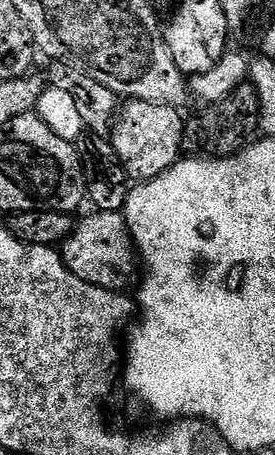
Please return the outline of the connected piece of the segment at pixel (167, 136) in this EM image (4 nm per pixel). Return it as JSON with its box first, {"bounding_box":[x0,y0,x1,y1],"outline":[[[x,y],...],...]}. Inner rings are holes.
{"bounding_box":[111,100,187,182],"outline":[[[129,100],[128,102],[122,103],[120,105],[119,111],[114,119],[111,129],[111,143],[113,145],[113,149],[115,150],[115,154],[119,158],[119,162],[125,168],[125,175],[130,181],[144,182],[146,180],[153,180],[154,178],[156,178],[156,176],[158,176],[160,172],[167,171],[169,168],[172,168],[174,164],[177,163],[179,157],[182,155],[181,139],[184,138],[185,132],[187,136],[187,124],[184,124],[184,122],[181,121],[181,116],[177,112],[180,111],[178,111],[178,109],[172,104],[156,104],[155,102],[149,102],[147,100]]]}

